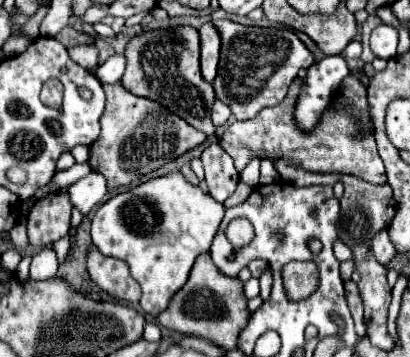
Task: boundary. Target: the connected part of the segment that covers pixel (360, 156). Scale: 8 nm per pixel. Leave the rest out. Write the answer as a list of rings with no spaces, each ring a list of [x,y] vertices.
[[[296,79],[290,85],[290,91],[282,103],[260,111],[260,115],[256,115],[256,119],[234,121],[222,133],[218,143],[234,159],[236,171],[240,173],[252,157],[274,159],[274,157],[284,155],[284,159],[288,159],[288,163],[296,163],[306,171],[346,173],[346,175],[354,175],[354,177],[364,179],[374,185],[384,185],[386,171],[384,171],[384,163],[376,151],[376,141],[370,135],[364,139],[354,137],[358,131],[358,125],[356,125],[356,119],[352,119],[346,109],[334,109],[330,105],[328,111],[324,111],[324,119],[312,133],[302,133],[296,127],[296,123],[292,121],[292,111],[294,111],[294,103],[296,103],[296,95],[300,93],[300,87],[302,87],[302,81]]]

